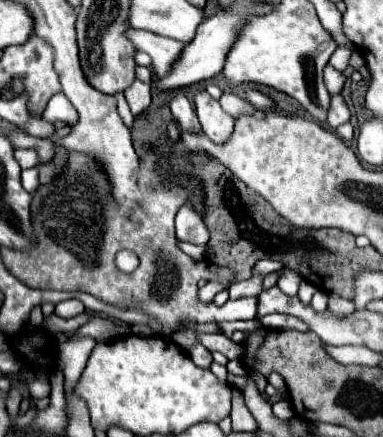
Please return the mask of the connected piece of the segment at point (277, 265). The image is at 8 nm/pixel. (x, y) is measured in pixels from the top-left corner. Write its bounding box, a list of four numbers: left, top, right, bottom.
[252,259,284,276]

